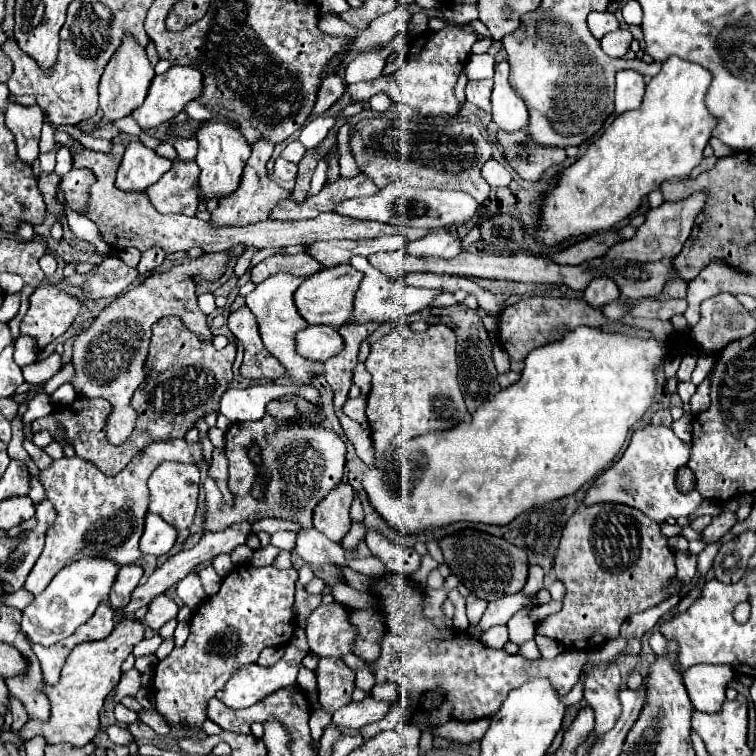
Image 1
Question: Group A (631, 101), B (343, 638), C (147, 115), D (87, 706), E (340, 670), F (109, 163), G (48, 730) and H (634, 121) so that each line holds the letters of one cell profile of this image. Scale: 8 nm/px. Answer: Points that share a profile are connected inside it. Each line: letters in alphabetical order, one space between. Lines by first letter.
A
B
C
D G
E
F
H

